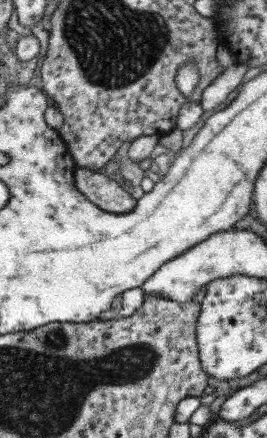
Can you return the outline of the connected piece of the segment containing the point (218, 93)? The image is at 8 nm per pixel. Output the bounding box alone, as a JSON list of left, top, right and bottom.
[200,61,247,111]

